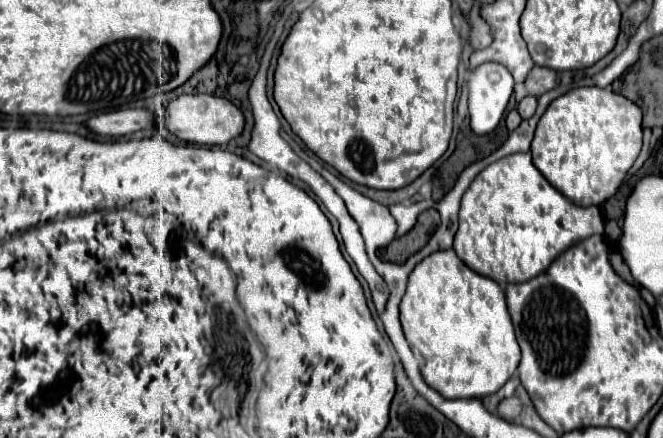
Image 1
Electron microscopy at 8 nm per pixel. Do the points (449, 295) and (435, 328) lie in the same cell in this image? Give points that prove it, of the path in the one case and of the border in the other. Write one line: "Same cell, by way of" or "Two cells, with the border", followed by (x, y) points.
Same cell, by way of (439, 328)

